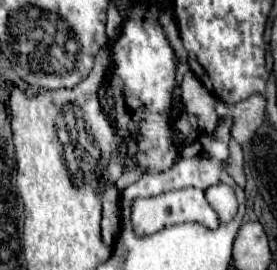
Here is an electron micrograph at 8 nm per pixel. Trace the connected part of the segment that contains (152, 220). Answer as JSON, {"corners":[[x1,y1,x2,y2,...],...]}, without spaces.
{"corners":[[196,187,170,191,170,193,158,195,158,197,136,199,132,205,132,225,134,225,134,231,138,235,152,235,168,225,178,225,184,221,198,221,202,225,208,225,210,229,216,229,216,225,220,225,216,211,208,205,208,201,204,197,204,191,200,191]]}

